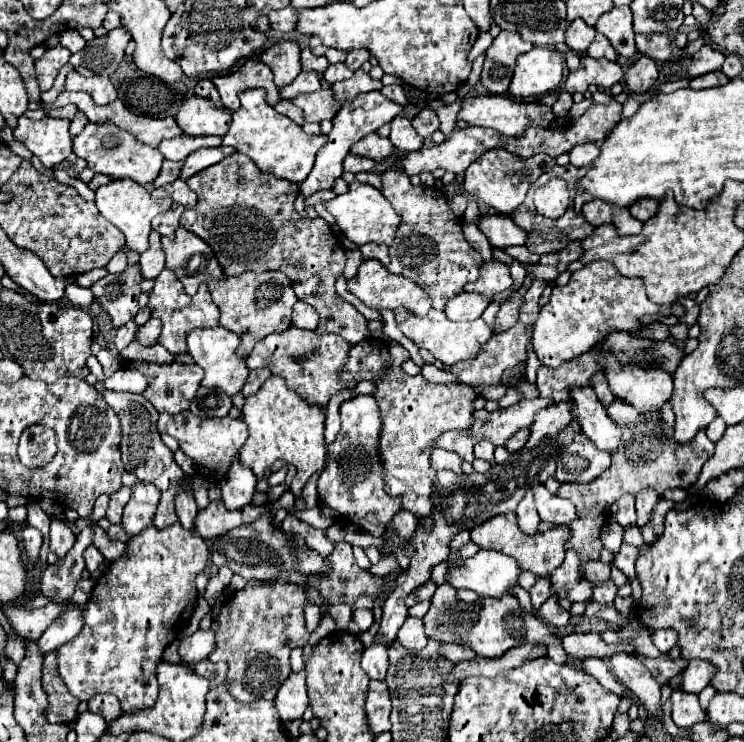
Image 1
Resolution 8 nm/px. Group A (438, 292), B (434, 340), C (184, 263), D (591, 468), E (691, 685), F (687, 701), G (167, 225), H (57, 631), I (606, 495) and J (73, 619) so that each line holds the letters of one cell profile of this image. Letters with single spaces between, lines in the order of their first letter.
A
B
C
D
E
F
G
H J
I

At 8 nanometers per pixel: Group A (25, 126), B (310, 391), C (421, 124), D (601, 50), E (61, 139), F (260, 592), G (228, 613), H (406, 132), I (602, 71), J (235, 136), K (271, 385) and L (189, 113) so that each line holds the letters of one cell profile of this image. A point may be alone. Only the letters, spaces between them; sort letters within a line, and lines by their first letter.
A E
B
C
D
F G
H
I
J
K
L

